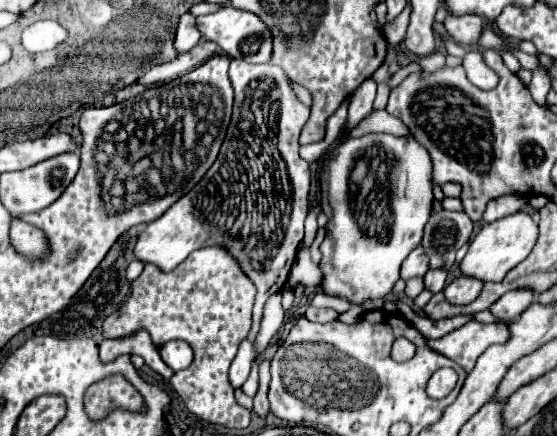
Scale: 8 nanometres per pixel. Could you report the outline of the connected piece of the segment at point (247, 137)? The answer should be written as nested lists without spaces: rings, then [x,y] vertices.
[[[232,60],[228,76],[234,88],[234,112],[216,162],[196,188],[146,226],[137,239],[134,256],[160,270],[174,270],[198,248],[210,244],[228,248],[228,254],[258,288],[252,330],[230,366],[230,384],[240,388],[258,358],[254,342],[262,322],[262,308],[272,294],[282,290],[286,282],[284,268],[296,258],[298,244],[304,238],[304,218],[310,206],[310,166],[298,154],[298,136],[310,108],[294,96],[284,70],[272,64],[258,66]]]

